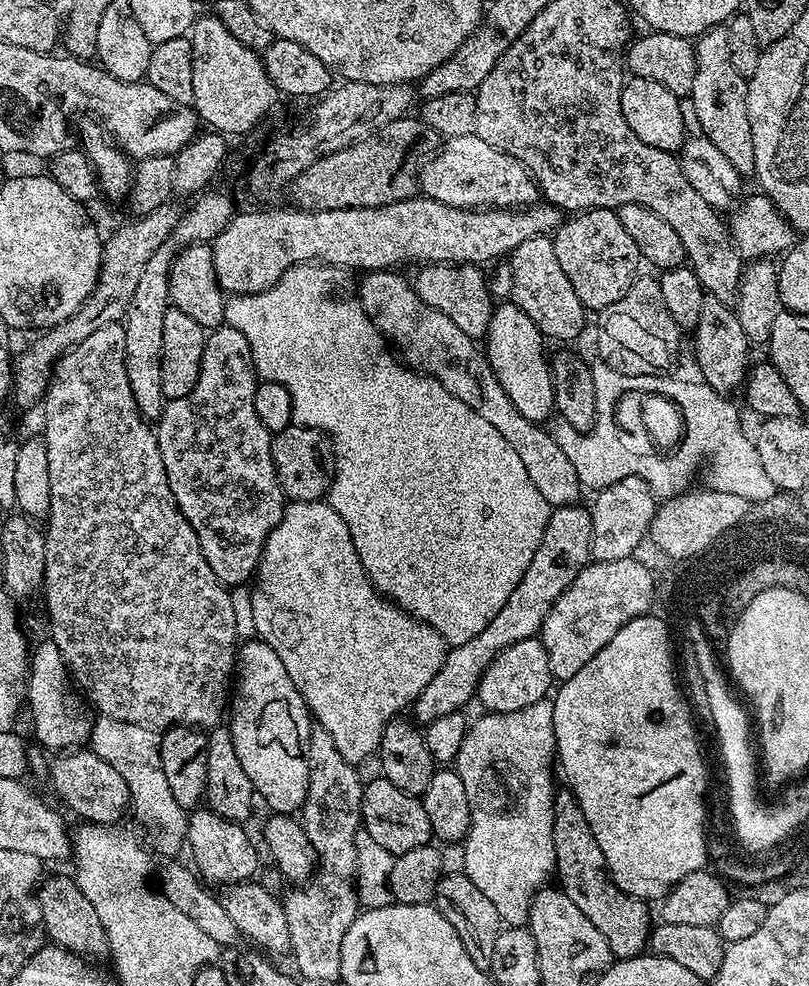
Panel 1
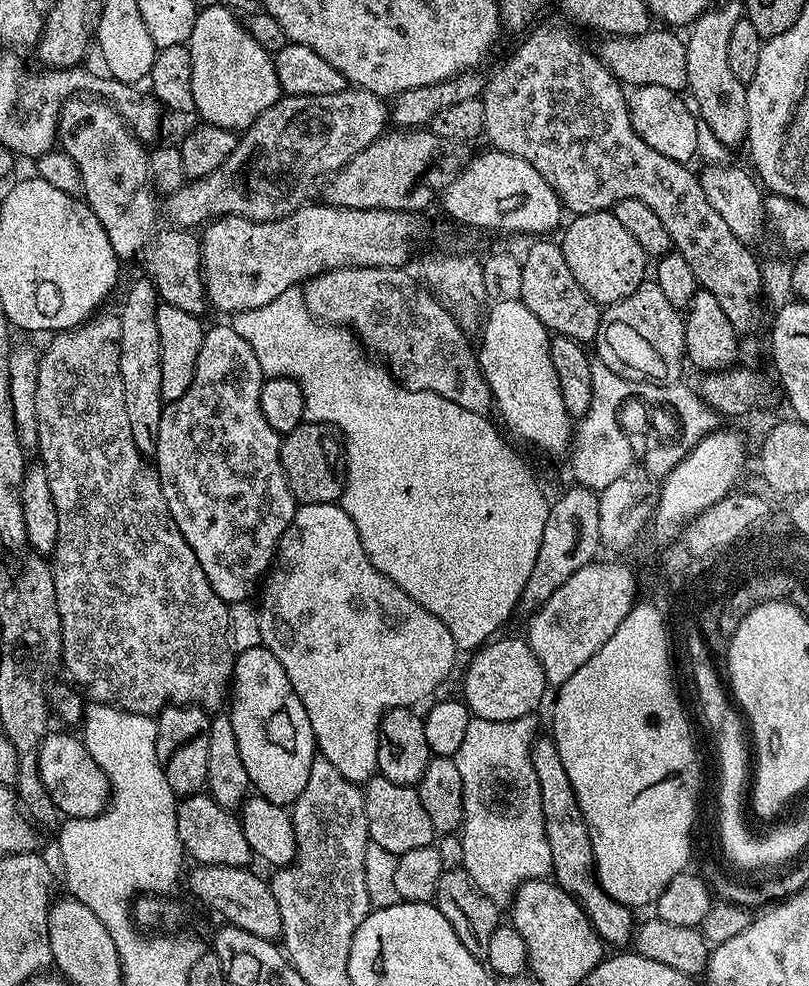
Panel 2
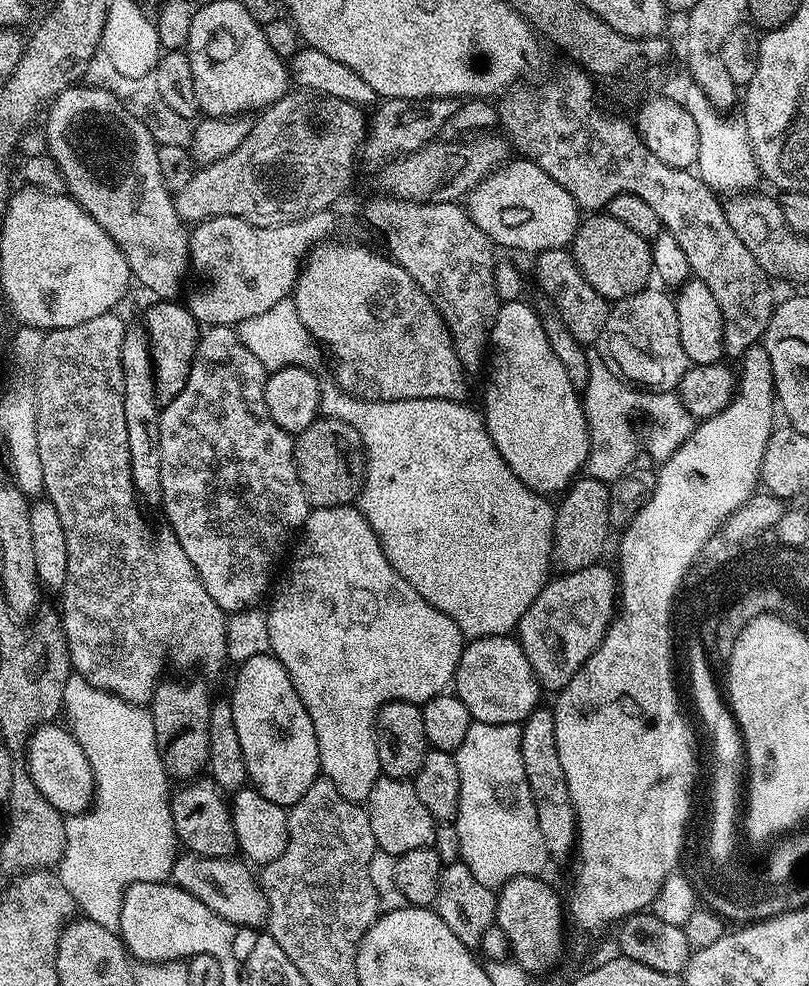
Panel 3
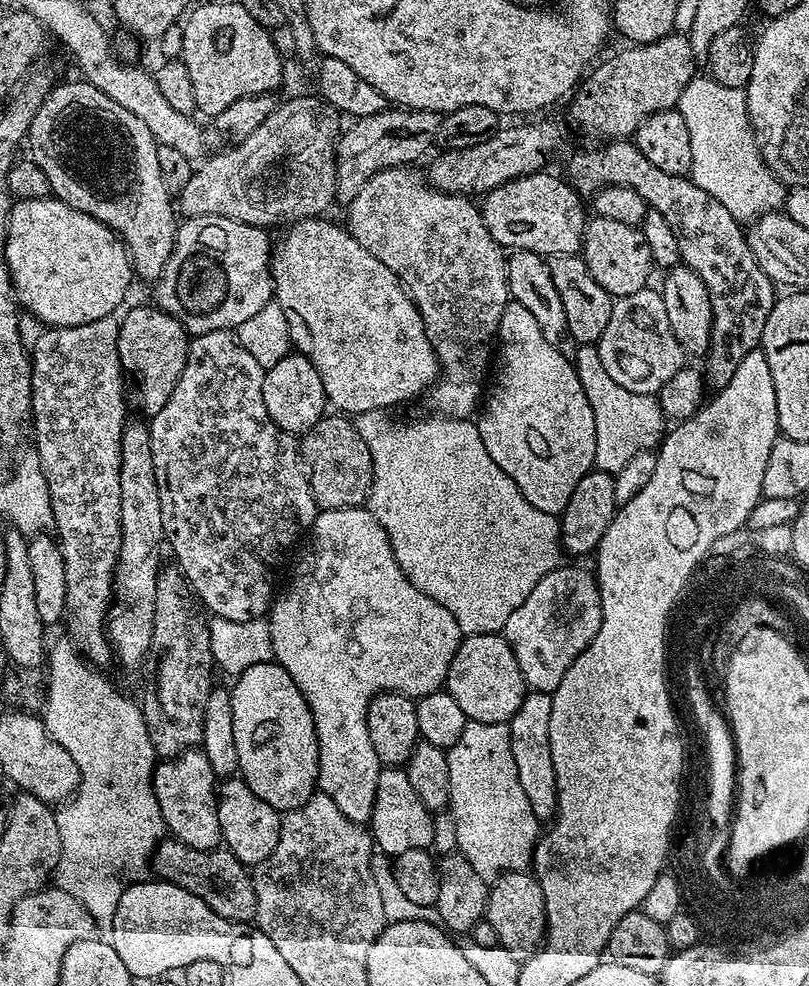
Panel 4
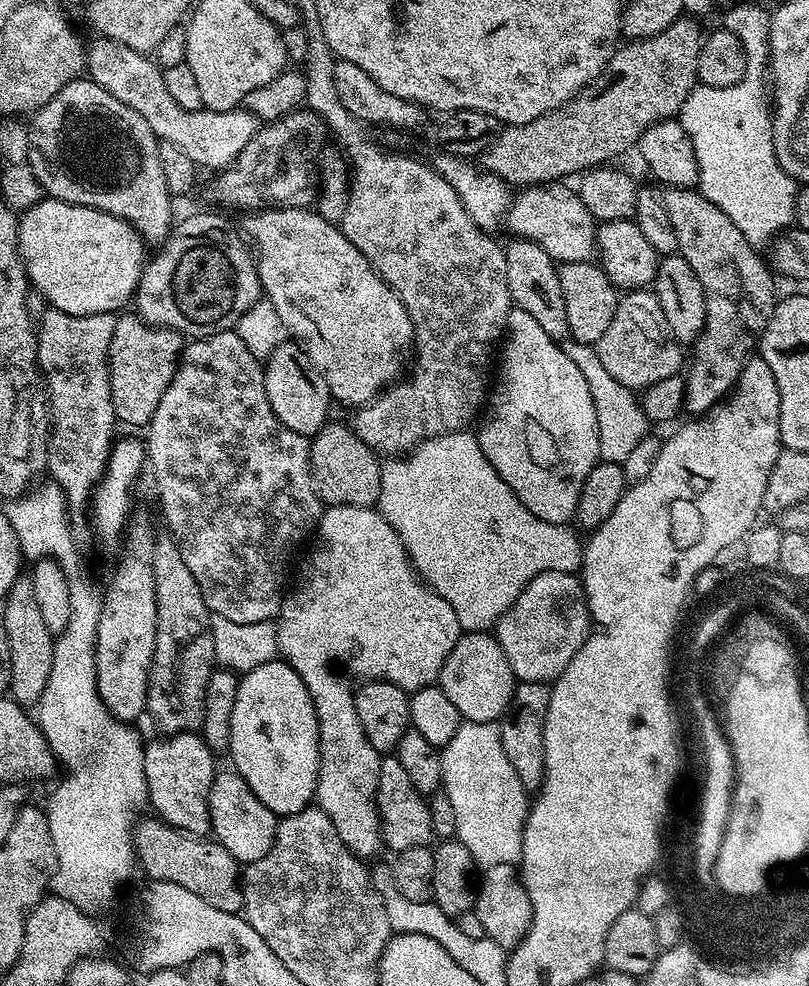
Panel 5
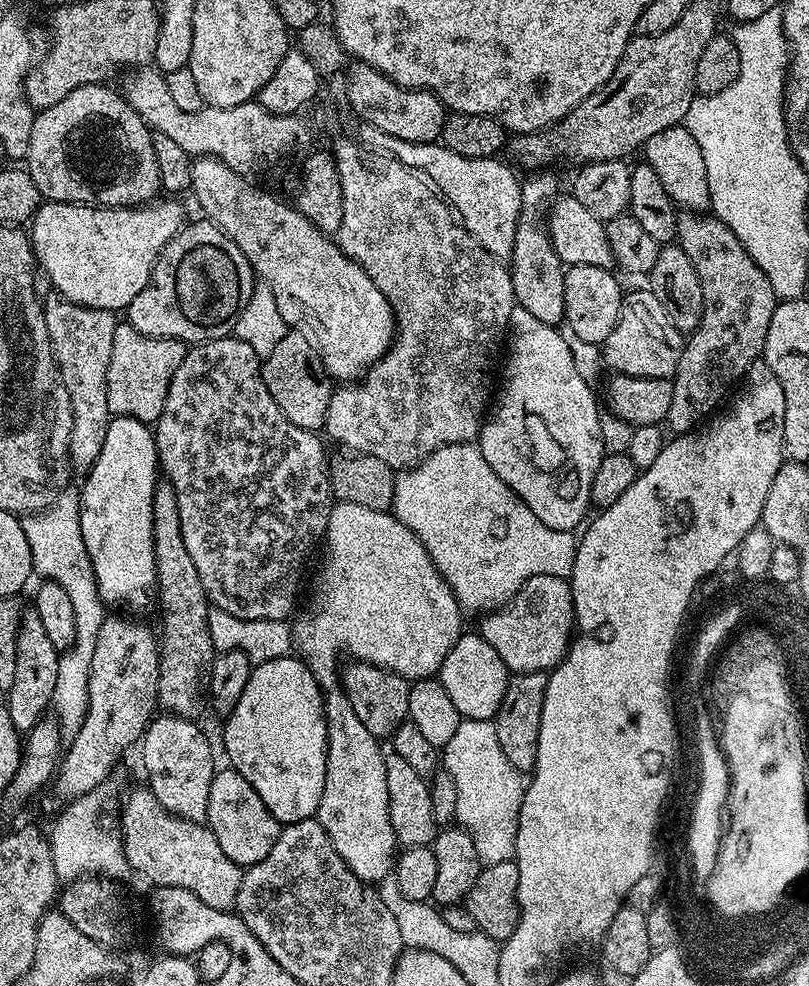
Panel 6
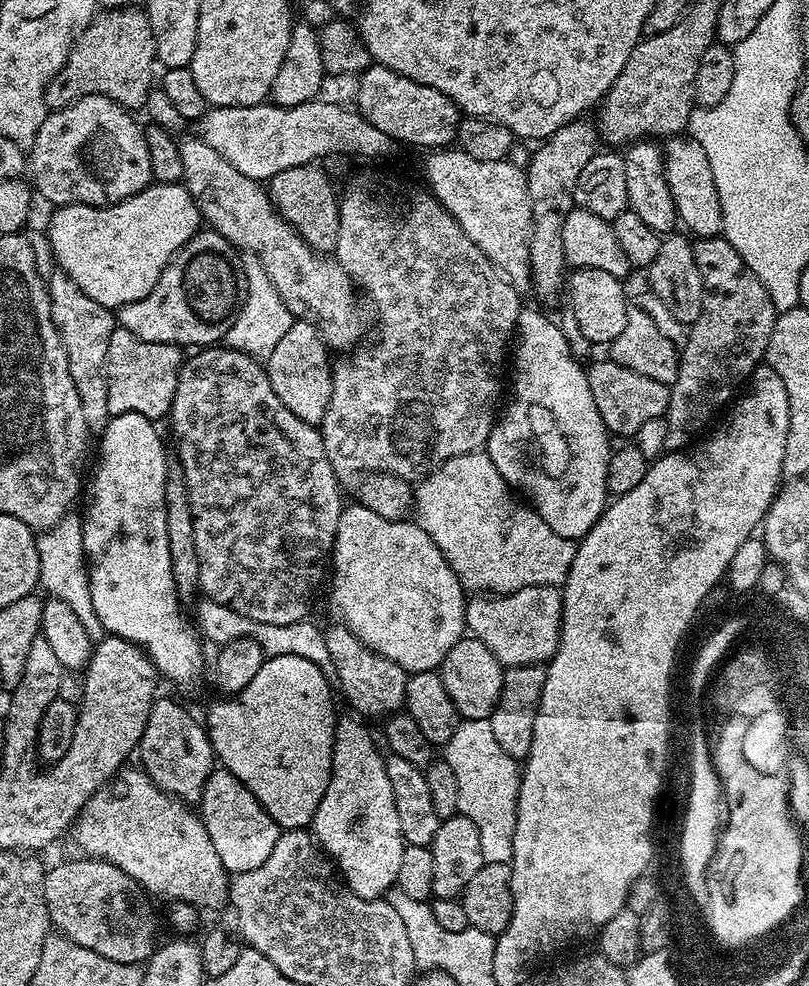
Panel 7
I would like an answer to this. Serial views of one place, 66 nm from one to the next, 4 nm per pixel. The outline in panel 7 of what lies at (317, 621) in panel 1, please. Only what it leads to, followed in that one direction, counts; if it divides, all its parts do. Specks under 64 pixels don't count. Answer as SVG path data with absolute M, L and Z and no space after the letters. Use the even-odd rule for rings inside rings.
M353 502L352 505L345 507L338 518L338 528L334 534L334 546L330 557L330 580L332 576L332 600L336 603L336 608L340 611L343 627L350 629L370 650L374 650L382 658L390 658L390 662L398 662L402 670L409 674L414 672L434 672L439 669L440 664L450 654L450 646L454 642L465 639L466 629L464 626L464 606L466 603L466 590L458 582L454 570L446 562L442 550L434 546L434 540L426 530L422 530L419 524L411 519L387 520L381 518L379 514L374 514L366 505ZM341 715L336 722L334 730L334 754L332 755L332 769L330 770L330 782L326 786L326 794L322 794L322 802L318 802L318 810L314 814L310 831L319 847L330 857L331 863L340 867L339 875L342 877L348 889L354 894L358 894L367 900L379 900L387 897L392 891L396 879L398 878L398 866L402 866L402 854L406 847L404 835L402 834L402 825L398 822L398 806L394 806L394 786L390 786L390 777L386 775L386 766L384 765L386 756L376 749L376 744L372 741L372 736L363 728L359 719L353 718L351 715Z

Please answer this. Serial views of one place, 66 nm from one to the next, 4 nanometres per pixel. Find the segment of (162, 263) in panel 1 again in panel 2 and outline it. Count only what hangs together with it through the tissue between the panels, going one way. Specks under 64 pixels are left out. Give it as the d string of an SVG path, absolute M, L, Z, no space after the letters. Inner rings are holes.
M151 279L136 280L128 288L128 297L118 309L120 317L120 369L126 398L126 414L130 417L130 432L141 456L148 458L155 453L158 442L158 422L166 401L162 398L162 366L156 309L158 297Z

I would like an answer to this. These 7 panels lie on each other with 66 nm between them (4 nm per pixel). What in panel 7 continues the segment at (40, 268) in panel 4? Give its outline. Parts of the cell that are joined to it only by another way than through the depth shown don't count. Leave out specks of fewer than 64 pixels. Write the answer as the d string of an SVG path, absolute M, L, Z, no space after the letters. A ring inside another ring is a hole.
M155 182L143 188L138 194L134 194L125 200L117 200L115 202L105 203L103 206L97 206L95 203L90 204L66 204L55 209L56 212L48 220L48 244L52 247L52 256L56 259L55 267L66 273L78 286L78 290L82 290L82 294L86 294L94 302L98 302L102 306L119 310L125 304L130 302L138 302L142 298L146 298L146 294L150 294L150 290L154 290L154 286L158 282L158 278L162 274L165 266L172 261L177 250L186 243L188 239L201 227L202 217L198 206L192 200L192 196L188 193L188 189L183 183L178 184L157 184Z

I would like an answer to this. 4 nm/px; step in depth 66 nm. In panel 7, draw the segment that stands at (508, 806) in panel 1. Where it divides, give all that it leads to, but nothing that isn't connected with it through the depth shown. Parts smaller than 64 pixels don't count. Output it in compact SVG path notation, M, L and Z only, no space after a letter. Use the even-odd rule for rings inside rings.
M461 719L448 743L443 745L442 756L454 769L459 815L470 818L470 822L478 826L484 862L511 865L518 804L508 804L508 796L518 796L521 765L510 758L506 750L502 750L501 744L494 738L494 730L488 719Z

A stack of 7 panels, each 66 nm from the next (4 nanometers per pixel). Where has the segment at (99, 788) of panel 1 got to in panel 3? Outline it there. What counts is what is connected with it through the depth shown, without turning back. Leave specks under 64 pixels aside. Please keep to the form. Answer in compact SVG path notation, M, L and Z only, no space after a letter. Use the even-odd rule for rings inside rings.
M59 723L43 724L35 728L28 737L26 763L28 774L38 788L38 794L54 806L54 810L63 812L65 817L79 816L92 807L92 797L96 795L96 783L92 778L90 764L86 754L76 741L73 733L59 728Z

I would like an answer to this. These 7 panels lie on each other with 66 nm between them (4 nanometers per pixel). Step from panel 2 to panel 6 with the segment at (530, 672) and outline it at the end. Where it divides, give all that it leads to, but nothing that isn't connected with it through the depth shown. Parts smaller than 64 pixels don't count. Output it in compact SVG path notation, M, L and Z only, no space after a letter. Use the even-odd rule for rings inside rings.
M462 634L458 642L446 654L438 673L446 694L450 694L454 706L458 706L461 717L466 720L492 720L502 706L502 694L506 694L510 673L506 662L498 658L498 650L478 634Z

